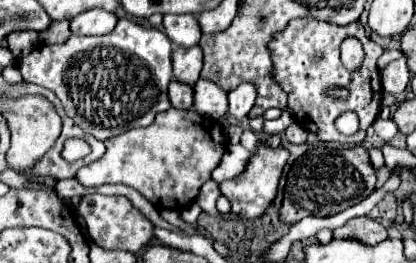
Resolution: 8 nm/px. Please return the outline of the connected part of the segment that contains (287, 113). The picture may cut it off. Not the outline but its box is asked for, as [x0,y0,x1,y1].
[262,107,295,135]

